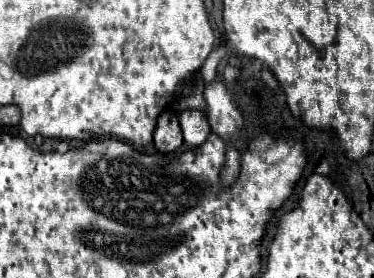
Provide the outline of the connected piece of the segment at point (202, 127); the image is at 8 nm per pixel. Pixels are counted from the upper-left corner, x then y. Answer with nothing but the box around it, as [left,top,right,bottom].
[180,110,210,146]

